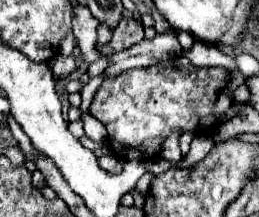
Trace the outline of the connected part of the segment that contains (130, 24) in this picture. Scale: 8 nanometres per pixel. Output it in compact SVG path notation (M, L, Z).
M122 17L120 23L112 29L112 39L106 45L96 45L100 55L112 55L124 51L144 39L144 27L132 17Z

